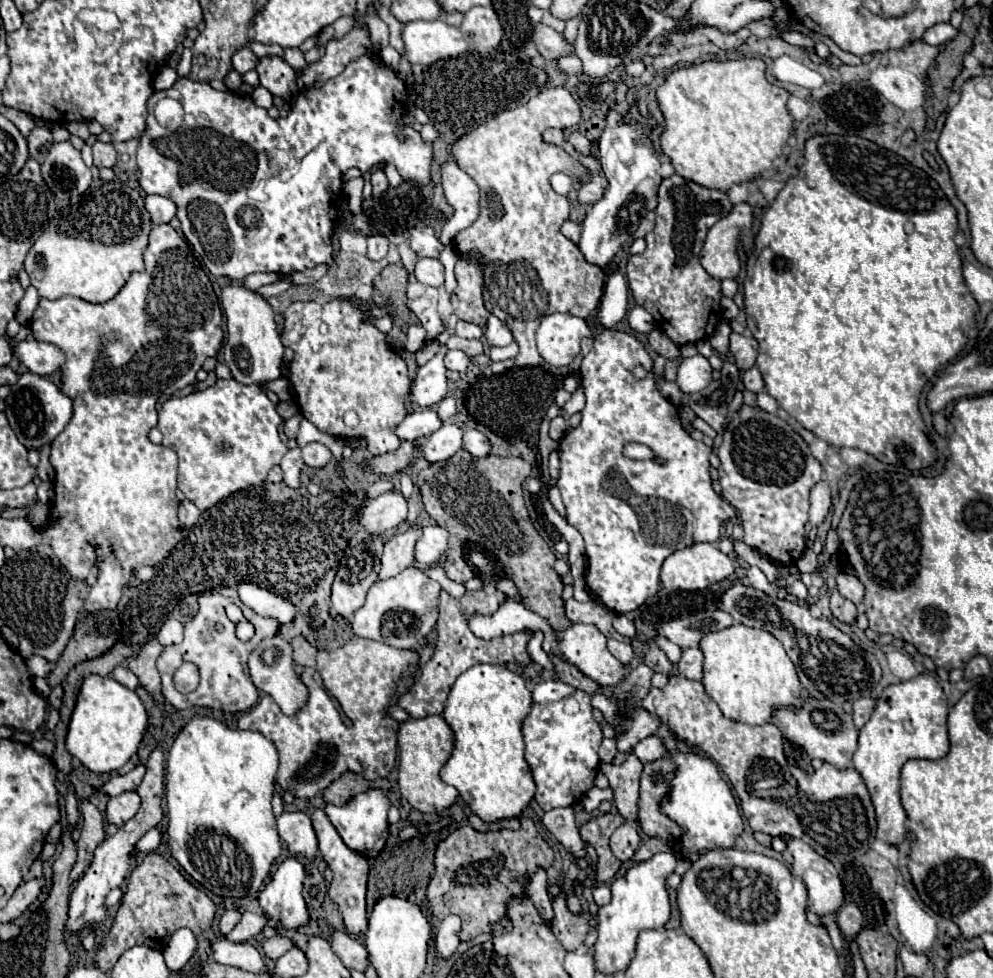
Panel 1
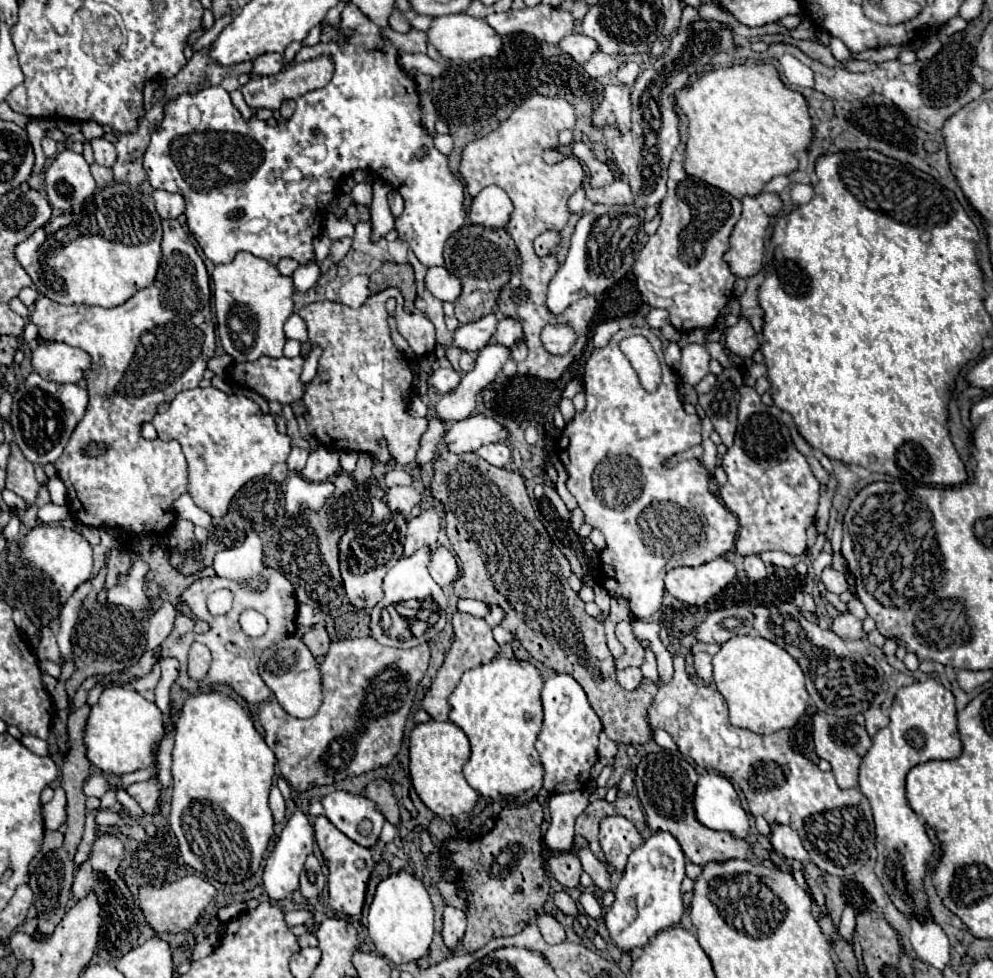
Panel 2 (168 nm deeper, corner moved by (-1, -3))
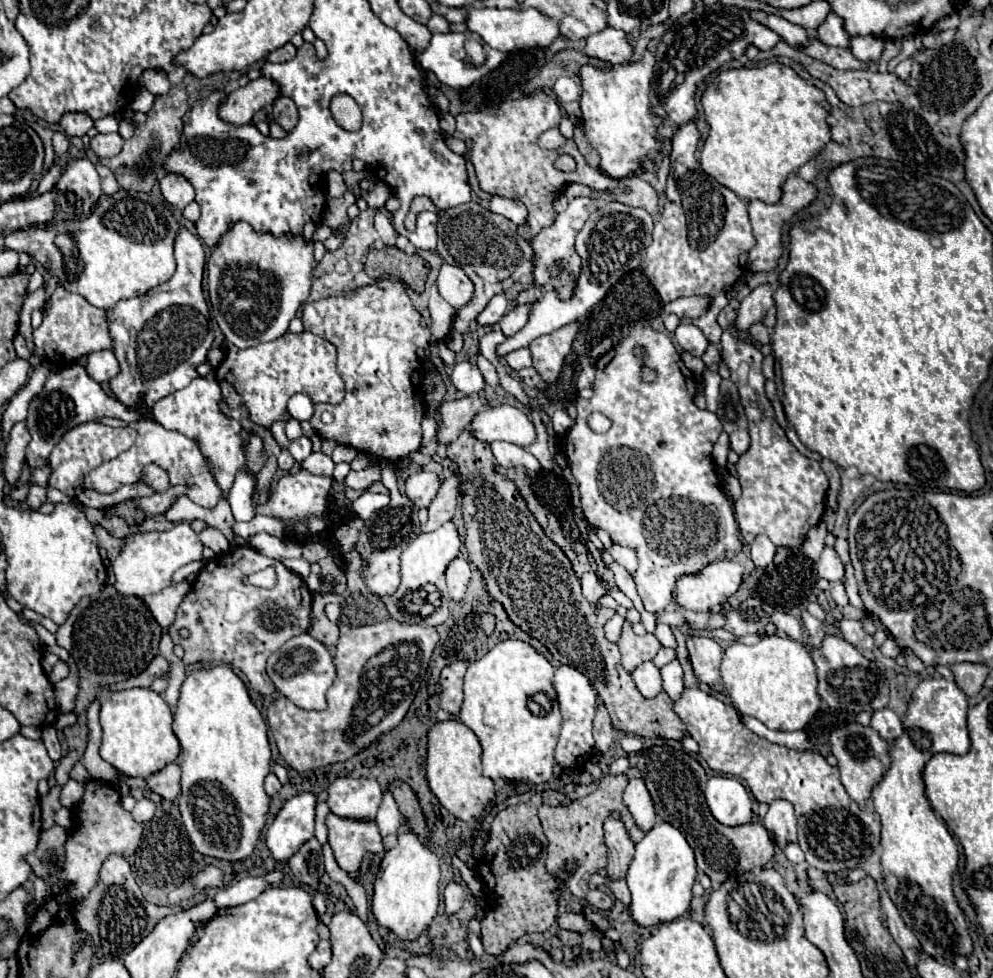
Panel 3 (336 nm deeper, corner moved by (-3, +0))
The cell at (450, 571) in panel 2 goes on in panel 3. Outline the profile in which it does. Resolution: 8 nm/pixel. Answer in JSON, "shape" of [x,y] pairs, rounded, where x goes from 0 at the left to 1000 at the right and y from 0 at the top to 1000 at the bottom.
{"shape":[[[460,571],[452,577],[450,581],[450,601],[452,601],[452,609],[456,613],[464,613],[468,609],[468,603],[470,603],[470,597],[474,593],[474,581],[472,581],[472,575],[466,573],[466,571]]]}

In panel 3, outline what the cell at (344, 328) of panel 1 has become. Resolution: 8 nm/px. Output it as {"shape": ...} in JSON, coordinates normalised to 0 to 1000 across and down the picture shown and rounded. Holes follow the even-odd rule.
{"shape":[[[384,284],[353,303],[307,311],[305,333],[339,354],[339,380],[349,397],[343,413],[319,413],[311,434],[321,446],[394,474],[418,462],[424,454],[424,429],[428,425],[420,354],[432,354],[434,339],[424,333],[424,321],[416,315],[406,288]],[[327,421],[333,423],[333,429],[323,429]]]}

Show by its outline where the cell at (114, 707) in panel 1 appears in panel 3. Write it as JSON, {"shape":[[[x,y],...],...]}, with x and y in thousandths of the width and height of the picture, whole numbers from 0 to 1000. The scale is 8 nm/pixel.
{"shape":[[[132,703],[110,710],[102,720],[104,761],[102,775],[114,781],[120,789],[136,796],[150,796],[176,779],[182,769],[182,761],[172,746],[172,724],[162,710],[150,703]]]}

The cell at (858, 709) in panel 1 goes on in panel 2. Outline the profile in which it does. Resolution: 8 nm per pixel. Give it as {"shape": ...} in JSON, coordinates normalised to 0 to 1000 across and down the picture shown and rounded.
{"shape":[[[875,723],[869,731],[871,731],[871,745],[875,752],[881,752],[895,739],[895,733],[885,723]]]}

